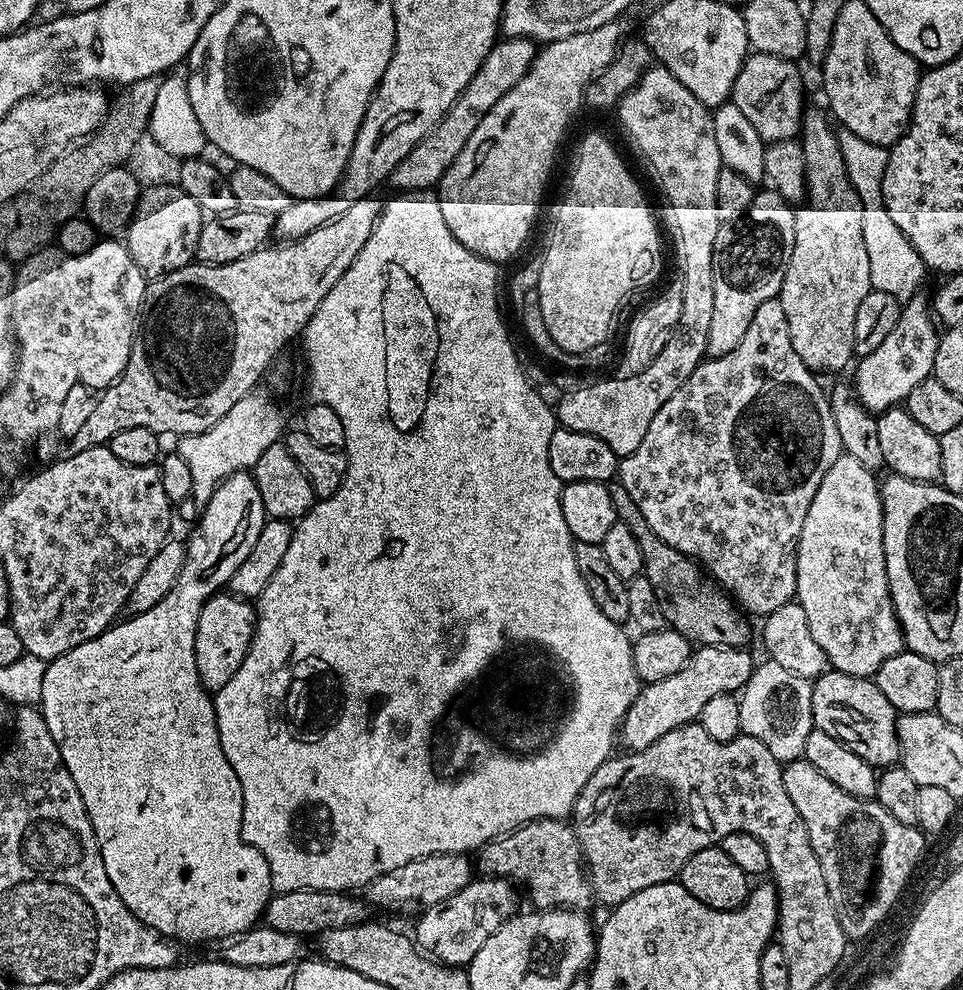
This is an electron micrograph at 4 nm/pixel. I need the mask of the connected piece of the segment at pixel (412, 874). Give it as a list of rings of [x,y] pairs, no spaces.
[[[443,852],[426,858],[418,858],[414,862],[406,862],[406,866],[384,872],[367,884],[367,903],[377,904],[380,908],[425,909],[434,906],[458,894],[462,886],[466,886],[474,879],[474,864],[471,859],[468,859],[467,855],[459,852]]]

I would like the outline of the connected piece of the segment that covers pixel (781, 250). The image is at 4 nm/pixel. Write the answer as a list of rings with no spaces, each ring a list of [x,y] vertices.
[[[760,190],[745,216],[720,225],[718,238],[714,238],[714,319],[710,321],[709,357],[730,354],[742,342],[746,330],[750,330],[754,310],[762,302],[779,297],[782,278],[786,278],[786,266],[790,266],[790,254],[794,250],[795,221],[796,214],[789,201],[777,192]]]

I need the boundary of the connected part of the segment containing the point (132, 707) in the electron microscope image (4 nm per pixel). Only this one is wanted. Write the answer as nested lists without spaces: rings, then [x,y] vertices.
[[[251,471],[234,472],[221,481],[216,486],[215,490],[213,490],[213,496],[202,505],[201,512],[204,513],[201,514],[200,521],[197,522],[196,529],[192,532],[192,537],[187,537],[186,562],[182,566],[182,574],[178,574],[178,582],[174,582],[170,594],[166,594],[166,598],[162,598],[162,602],[158,602],[150,610],[129,615],[127,617],[129,620],[121,619],[119,622],[113,623],[111,627],[105,629],[100,636],[94,637],[93,640],[84,641],[80,645],[74,646],[70,650],[66,650],[66,652],[62,653],[60,657],[54,657],[52,660],[47,661],[48,669],[42,678],[42,698],[38,705],[40,711],[44,714],[44,721],[50,730],[50,734],[54,734],[54,742],[62,754],[62,762],[66,766],[66,770],[70,770],[70,778],[74,778],[74,786],[78,786],[78,794],[82,794],[82,802],[86,806],[86,814],[90,818],[90,826],[94,826],[96,841],[100,843],[100,853],[102,854],[104,869],[110,878],[110,882],[114,886],[114,890],[118,894],[118,898],[122,898],[124,905],[128,907],[143,924],[150,926],[155,932],[159,932],[160,935],[168,937],[169,940],[179,942],[181,945],[204,944],[207,940],[219,942],[226,939],[227,936],[240,936],[245,930],[247,930],[247,928],[255,928],[258,921],[264,915],[264,908],[267,906],[269,898],[274,895],[268,860],[257,848],[255,848],[255,846],[253,846],[253,844],[248,844],[240,837],[242,834],[242,806],[244,805],[242,802],[242,786],[238,782],[238,774],[234,774],[234,766],[230,766],[230,762],[226,762],[226,754],[222,750],[222,742],[218,738],[216,705],[208,689],[202,686],[200,675],[198,674],[198,666],[194,662],[194,634],[196,633],[198,614],[202,610],[202,606],[212,596],[217,595],[217,593],[227,585],[228,579],[234,574],[234,570],[238,570],[238,566],[242,566],[242,562],[246,562],[246,554],[250,554],[250,549],[254,547],[254,542],[258,542],[258,534],[262,530],[262,526],[266,519],[264,515],[264,507],[262,506],[262,494],[258,494],[258,486],[254,482]]]

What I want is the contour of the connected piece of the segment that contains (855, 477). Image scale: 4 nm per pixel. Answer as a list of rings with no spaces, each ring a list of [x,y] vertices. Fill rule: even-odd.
[[[843,454],[826,470],[796,543],[794,597],[806,610],[810,634],[822,646],[829,665],[838,672],[869,678],[875,677],[886,658],[906,648],[886,574],[880,484],[872,476],[873,469]]]

